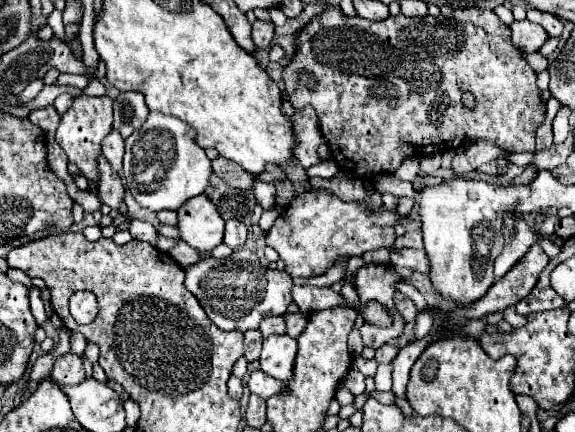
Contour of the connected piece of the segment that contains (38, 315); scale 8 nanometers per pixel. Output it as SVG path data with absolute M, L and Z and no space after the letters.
M36 287L30 289L30 305L32 305L32 315L34 315L36 323L38 323L38 325L44 325L44 321L48 319L48 315L46 315L44 303L42 303L42 299L40 299L40 289L36 289Z

